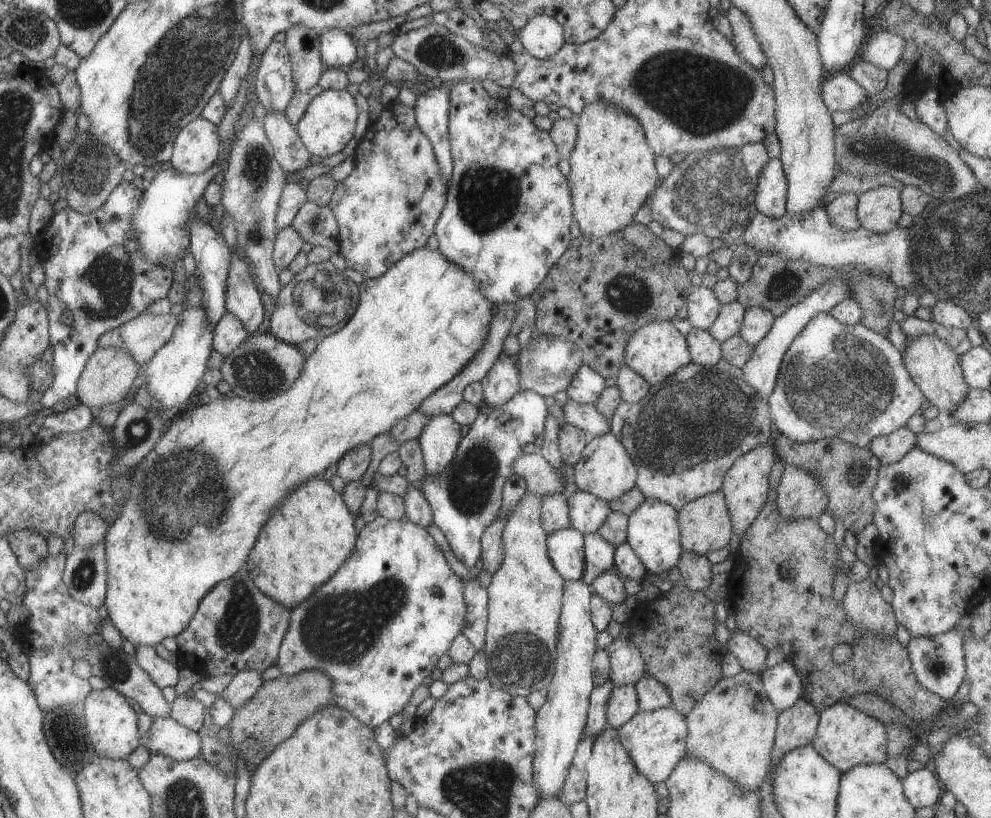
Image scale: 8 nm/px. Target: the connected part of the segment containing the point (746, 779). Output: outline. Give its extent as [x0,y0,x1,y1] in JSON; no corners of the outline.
[684,670,778,791]

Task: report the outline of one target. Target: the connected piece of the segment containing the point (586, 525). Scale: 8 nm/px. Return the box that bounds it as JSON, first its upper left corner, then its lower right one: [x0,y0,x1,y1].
[567,489,611,535]

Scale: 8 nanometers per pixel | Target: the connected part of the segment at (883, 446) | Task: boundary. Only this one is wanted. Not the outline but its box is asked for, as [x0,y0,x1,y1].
[867,425,916,465]

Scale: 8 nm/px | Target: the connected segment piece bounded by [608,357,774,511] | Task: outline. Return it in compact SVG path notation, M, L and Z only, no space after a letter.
M723 357L712 367L699 366L693 361L689 361L687 366L676 370L668 379L661 383L654 384L650 387L649 392L636 403L628 403L621 401L615 409L612 419L608 422L609 430L618 438L618 441L625 447L627 454L631 457L633 464L637 468L637 478L635 479L635 487L643 493L644 498L659 500L670 504L678 511L684 504L699 498L700 496L711 494L719 490L722 485L722 478L725 471L738 459L743 453L755 448L756 446L769 442L767 438L773 436L773 420L771 418L768 402L761 397L758 397L744 381L741 369L731 366Z

